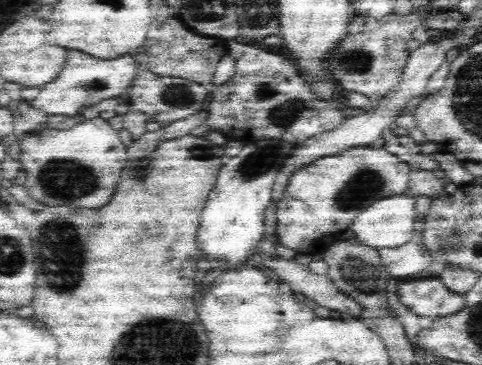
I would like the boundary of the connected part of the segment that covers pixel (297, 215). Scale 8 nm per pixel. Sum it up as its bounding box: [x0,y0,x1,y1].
[276,147,410,254]

